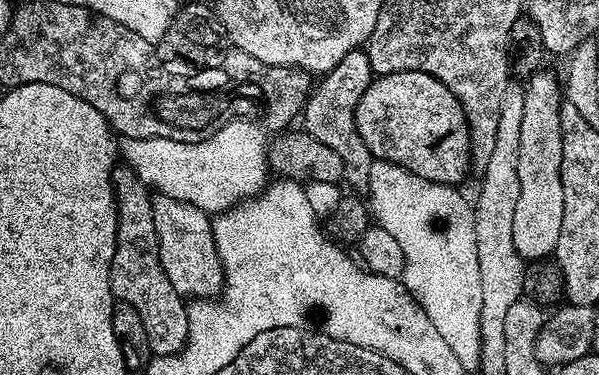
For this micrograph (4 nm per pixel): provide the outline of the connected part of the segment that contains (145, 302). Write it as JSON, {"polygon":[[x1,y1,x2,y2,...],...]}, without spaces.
{"polygon":[[122,164,115,169,112,179,114,183,114,198,117,200,116,212,116,252,112,256,110,269,110,290,117,301,132,304,136,308,140,320,144,324,144,332,148,332,148,344,151,355,163,358,169,354,178,354,186,347,188,340,188,306,182,295,172,288,168,276,164,276,164,268,160,264,158,237,156,236,156,220,152,220,152,194,140,179,135,176,129,166]]}

